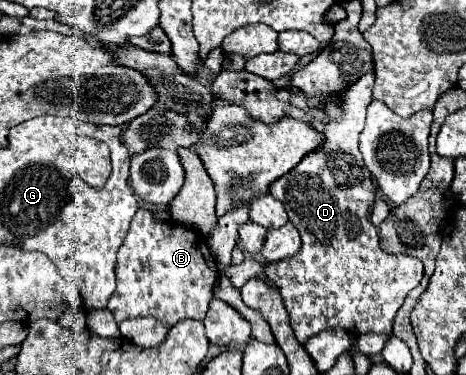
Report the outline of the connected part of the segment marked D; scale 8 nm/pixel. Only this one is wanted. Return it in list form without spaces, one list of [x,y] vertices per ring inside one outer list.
[[[367,73],[357,83],[347,87],[347,91],[323,99],[319,103],[319,111],[329,117],[329,121],[323,123],[323,143],[319,151],[311,151],[311,155],[305,155],[305,159],[293,171],[283,175],[273,185],[275,197],[279,195],[285,199],[287,193],[287,215],[301,233],[303,245],[297,255],[269,263],[267,279],[271,279],[279,289],[291,319],[291,327],[301,345],[307,343],[309,337],[329,327],[343,327],[351,335],[363,335],[369,331],[391,333],[395,313],[403,305],[405,295],[413,287],[417,287],[423,277],[423,265],[419,259],[407,255],[389,255],[379,247],[379,233],[369,221],[371,207],[375,203],[375,185],[359,153],[359,135],[365,127],[365,111],[371,103],[373,85],[375,75]]]

